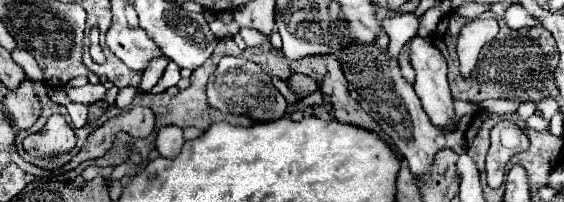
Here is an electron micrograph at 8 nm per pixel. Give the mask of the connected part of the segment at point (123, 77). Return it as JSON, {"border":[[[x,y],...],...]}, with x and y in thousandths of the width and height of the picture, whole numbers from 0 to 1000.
{"border":[[[184,228],[184,267],[191,287],[188,317],[174,327],[177,337],[177,376],[188,376],[195,406],[202,406],[206,436],[223,436],[223,426],[248,426],[248,366],[238,366],[223,337],[223,317],[216,317],[206,277],[195,277],[195,248]]]}

